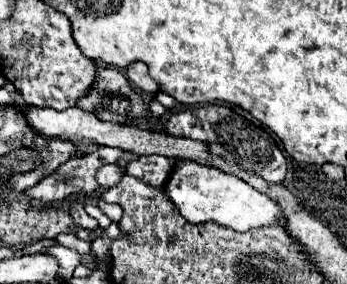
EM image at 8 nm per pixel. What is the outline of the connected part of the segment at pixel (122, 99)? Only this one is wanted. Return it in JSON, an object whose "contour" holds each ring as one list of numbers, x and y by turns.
{"contour":[[99,69,95,83,77,107,101,115,113,123,131,123,133,119,145,117,145,101,133,91,127,77,119,69]]}

